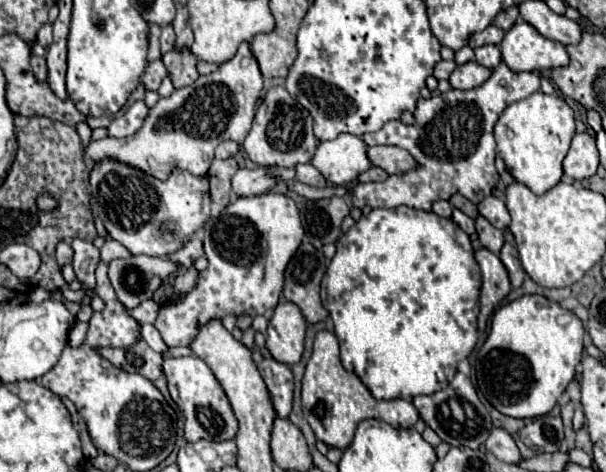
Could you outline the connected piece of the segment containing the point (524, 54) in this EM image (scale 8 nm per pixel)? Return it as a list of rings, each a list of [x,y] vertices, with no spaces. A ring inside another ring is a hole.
[[[518,20],[500,42],[502,60],[512,72],[534,72],[568,66],[568,52],[560,42],[544,38],[528,22]]]

